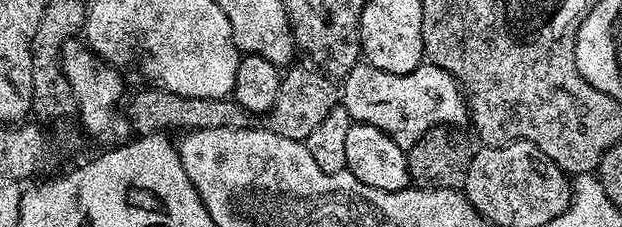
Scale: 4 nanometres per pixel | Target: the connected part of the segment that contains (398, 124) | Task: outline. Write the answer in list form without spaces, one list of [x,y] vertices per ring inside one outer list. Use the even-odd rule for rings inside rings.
[[[365,63],[356,64],[341,82],[340,104],[348,111],[351,122],[384,131],[403,151],[413,147],[436,125],[462,127],[468,121],[466,99],[458,80],[429,63],[420,64],[416,71],[404,75],[392,75]]]

